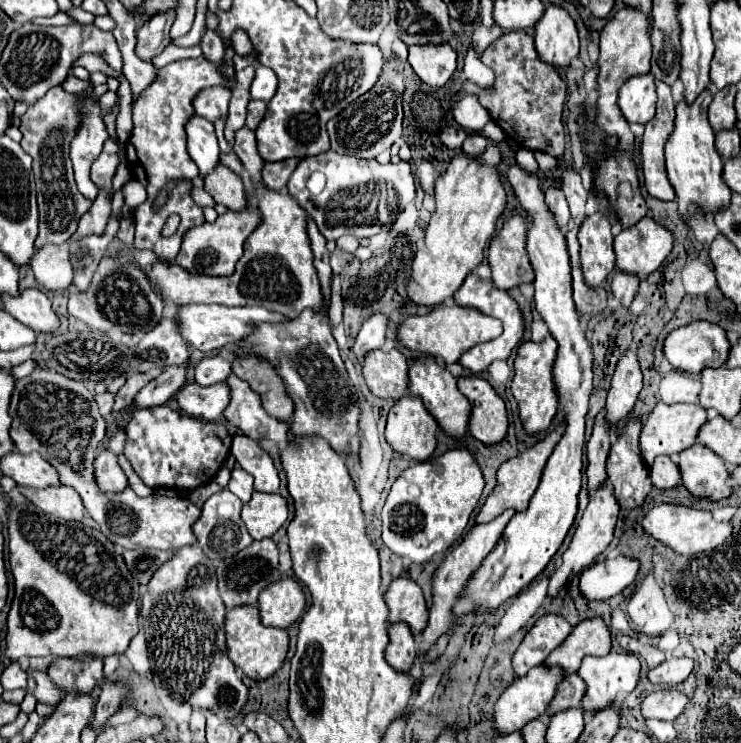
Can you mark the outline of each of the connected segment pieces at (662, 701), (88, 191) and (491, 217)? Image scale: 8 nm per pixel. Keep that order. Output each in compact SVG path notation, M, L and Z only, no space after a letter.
M677 689L657 691L645 697L645 701L641 703L641 713L645 719L675 721L683 713L687 701L689 701L687 695Z
M85 105L83 113L87 115L85 121L81 123L81 129L77 131L75 139L71 141L71 161L73 161L73 169L75 169L75 181L79 191L89 197L95 199L97 197L97 185L93 185L89 171L93 161L101 155L101 149L107 141L107 131L105 131L105 123L101 117L101 109L97 105Z
M487 145L481 155L469 155L465 151L457 153L451 159L449 167L437 177L437 181L435 181L437 211L433 213L429 227L425 231L425 239L423 239L425 245L423 245L423 249L417 251L417 255L413 259L413 273L407 283L407 295L411 301L415 301L419 305L429 305L429 307L441 305L445 299L453 297L453 293L461 287L461 283L471 273L471 269L483 261L483 249L485 249L487 241L493 237L495 223L501 217L505 203L507 203L507 195L505 195L505 189L501 183L499 165L501 165L499 147Z

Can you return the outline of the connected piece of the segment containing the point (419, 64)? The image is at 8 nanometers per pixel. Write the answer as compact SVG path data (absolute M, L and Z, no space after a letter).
M413 45L409 63L417 77L431 87L445 87L457 69L457 53L451 45Z

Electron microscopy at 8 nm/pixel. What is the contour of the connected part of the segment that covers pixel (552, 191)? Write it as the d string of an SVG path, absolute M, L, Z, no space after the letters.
M551 185L545 193L545 199L549 209L555 213L559 227L565 227L569 221L569 203L565 201L565 193L557 185Z

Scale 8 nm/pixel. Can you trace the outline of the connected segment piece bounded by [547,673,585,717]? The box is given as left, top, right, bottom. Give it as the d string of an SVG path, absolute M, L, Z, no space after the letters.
M577 673L567 675L565 681L559 685L557 695L547 709L547 715L551 717L557 711L565 711L569 707L579 707L583 695L585 695L585 683L581 681L581 677L577 677Z

